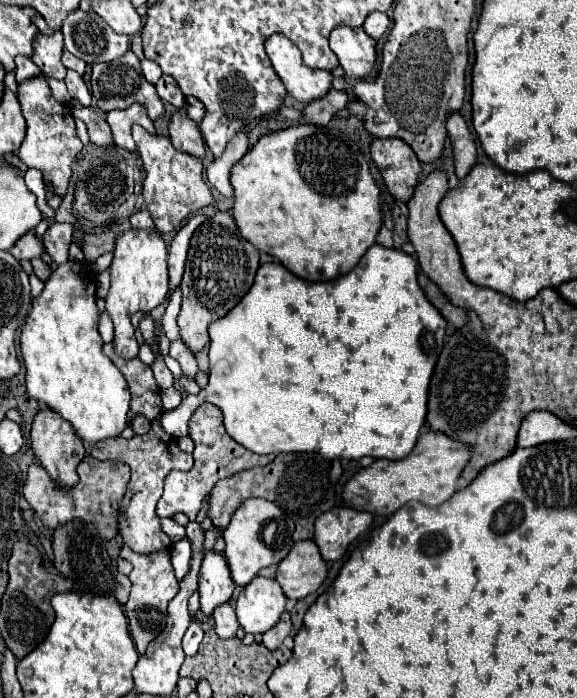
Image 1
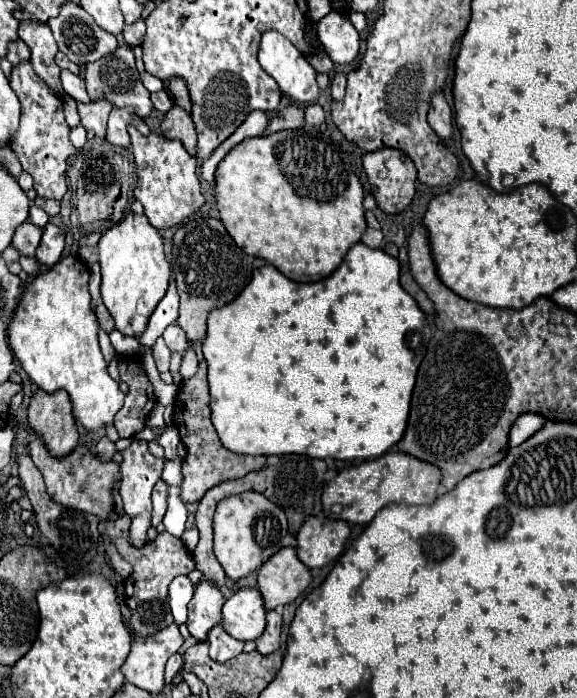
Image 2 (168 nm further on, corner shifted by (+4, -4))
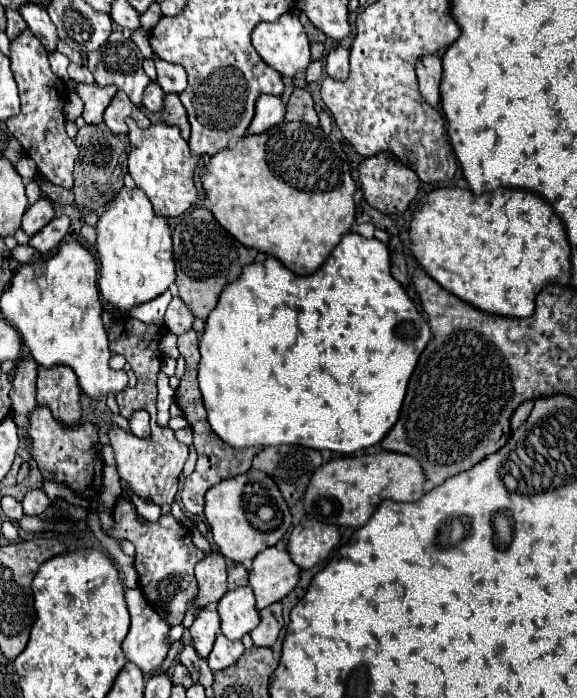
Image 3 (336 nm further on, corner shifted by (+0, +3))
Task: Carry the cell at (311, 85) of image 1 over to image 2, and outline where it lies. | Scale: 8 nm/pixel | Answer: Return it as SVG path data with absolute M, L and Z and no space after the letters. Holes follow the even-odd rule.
M264 31L260 39L260 51L258 51L258 63L262 69L278 83L280 91L284 95L290 95L296 103L310 103L318 97L318 85L316 85L316 71L314 67L306 61L302 51L292 45L290 39L286 39L278 31Z

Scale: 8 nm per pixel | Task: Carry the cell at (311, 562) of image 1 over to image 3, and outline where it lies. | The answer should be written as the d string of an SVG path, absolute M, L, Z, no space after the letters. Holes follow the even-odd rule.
M286 548L262 550L250 568L250 586L256 594L256 608L262 610L288 596L300 582L300 566L290 560Z

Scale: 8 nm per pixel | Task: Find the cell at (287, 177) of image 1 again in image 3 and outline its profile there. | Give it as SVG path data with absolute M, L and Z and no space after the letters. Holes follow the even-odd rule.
M280 122L278 126L262 132L260 136L246 136L240 138L236 144L230 144L228 148L224 148L222 152L218 152L216 156L212 156L210 164L202 170L202 186L206 190L206 198L208 198L208 208L212 210L214 218L232 234L236 236L238 242L242 242L248 248L256 248L264 254L270 254L274 258L278 258L288 270L300 274L300 276L308 276L314 274L326 260L328 254L332 254L336 242L342 240L344 234L350 232L354 220L356 220L356 204L354 204L354 192L356 192L356 182L352 180L352 172L350 172L350 162L348 162L348 154L342 148L340 142L332 142L330 136L324 134L324 130L320 126L308 126L304 122Z

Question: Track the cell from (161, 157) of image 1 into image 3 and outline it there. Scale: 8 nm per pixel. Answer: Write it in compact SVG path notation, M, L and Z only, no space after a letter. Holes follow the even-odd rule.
M128 118L130 128L130 154L128 154L128 172L134 178L136 186L150 198L156 216L172 218L184 214L196 200L198 190L194 186L194 170L198 168L200 158L190 154L188 142L182 138L180 128L168 124L152 124L146 130L138 128L132 118Z

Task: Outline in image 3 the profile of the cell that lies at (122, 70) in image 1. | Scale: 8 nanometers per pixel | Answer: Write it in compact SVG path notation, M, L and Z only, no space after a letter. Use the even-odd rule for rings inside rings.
M114 30L104 46L100 46L96 52L88 54L88 64L86 66L94 74L96 84L100 84L100 86L110 86L110 84L116 86L118 90L126 92L128 98L138 108L142 108L142 94L144 94L146 86L150 84L150 78L142 70L142 62L144 62L144 56L138 50L138 46L132 40L124 38L124 34L120 30Z

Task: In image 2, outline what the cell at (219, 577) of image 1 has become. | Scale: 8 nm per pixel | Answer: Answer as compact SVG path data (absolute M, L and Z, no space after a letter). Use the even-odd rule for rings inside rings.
M200 581L192 601L188 603L188 631L196 641L206 641L208 631L222 621L224 597L216 585Z

